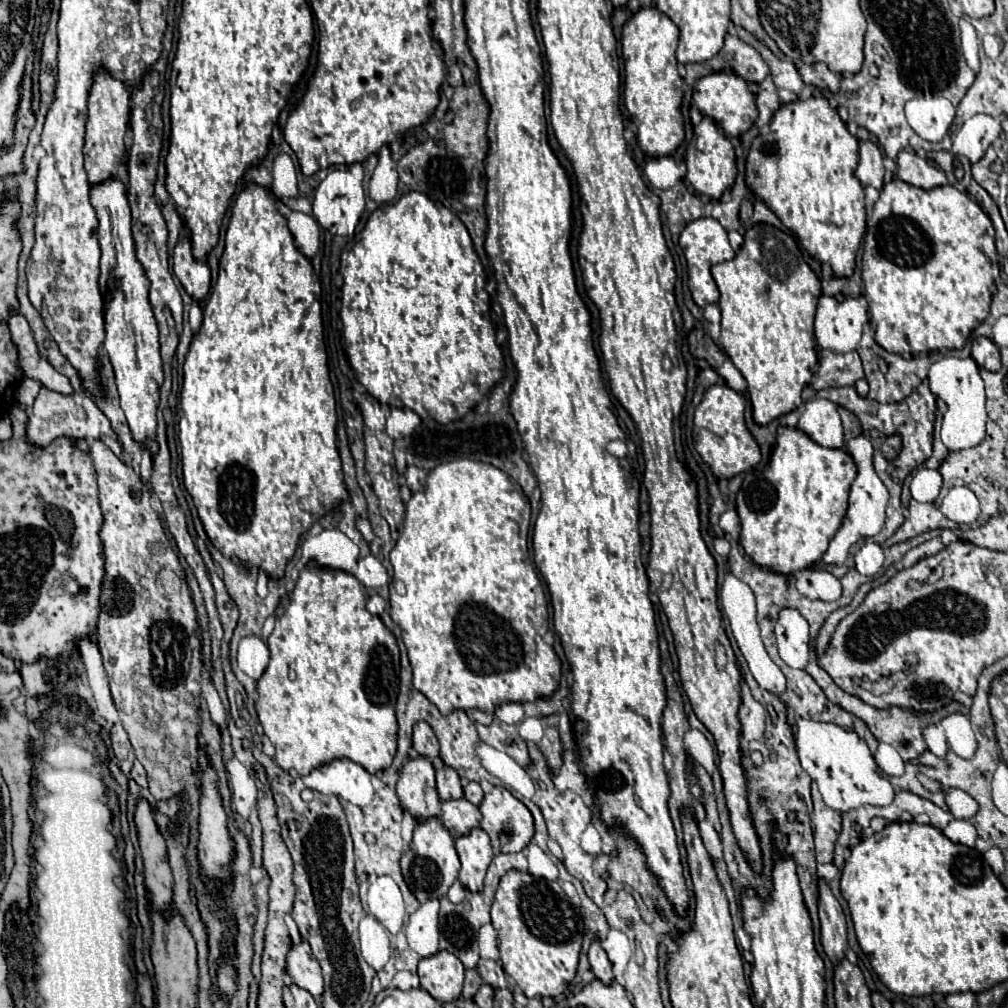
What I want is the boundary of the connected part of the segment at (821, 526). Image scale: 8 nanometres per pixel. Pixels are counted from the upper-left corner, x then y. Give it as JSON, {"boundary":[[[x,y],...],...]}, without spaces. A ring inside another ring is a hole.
{"boundary":[[[780,426],[778,428],[778,438],[776,438],[776,446],[774,446],[774,452],[772,452],[772,458],[768,462],[768,466],[764,470],[760,470],[760,476],[764,482],[742,482],[742,488],[736,496],[736,510],[740,514],[740,520],[742,520],[742,532],[740,532],[740,544],[744,546],[746,554],[752,556],[752,560],[758,564],[758,566],[768,566],[772,568],[774,572],[780,572],[780,574],[794,574],[796,570],[802,570],[802,568],[808,568],[812,564],[816,564],[824,552],[828,550],[828,544],[830,540],[834,538],[834,534],[840,530],[842,522],[844,522],[844,514],[848,510],[848,490],[856,478],[856,462],[852,460],[852,456],[842,450],[842,448],[824,448],[820,444],[816,444],[814,440],[810,440],[810,436],[806,436],[804,432],[800,432],[798,428],[788,428],[788,426]]]}

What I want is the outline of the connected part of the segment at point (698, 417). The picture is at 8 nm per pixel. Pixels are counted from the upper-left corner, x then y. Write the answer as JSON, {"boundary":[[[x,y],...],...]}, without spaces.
{"boundary":[[[724,384],[710,386],[696,408],[692,438],[694,438],[696,450],[710,464],[712,472],[718,478],[722,476],[732,478],[760,462],[760,448],[758,448],[758,442],[752,438],[750,430],[746,428],[744,410],[746,410],[746,398]]]}

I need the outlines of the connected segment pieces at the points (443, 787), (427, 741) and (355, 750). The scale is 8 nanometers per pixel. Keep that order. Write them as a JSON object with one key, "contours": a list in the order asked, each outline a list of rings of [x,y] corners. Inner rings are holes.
{"contours":[[[[442,766],[436,772],[436,784],[438,784],[438,794],[440,794],[442,802],[464,796],[464,790],[462,790],[462,784],[460,784],[460,776],[452,766]]],[[[416,722],[414,724],[414,734],[412,734],[412,746],[420,756],[426,756],[430,760],[434,760],[438,756],[438,738],[434,734],[434,730],[430,728],[428,722]]],[[[308,564],[290,594],[286,614],[276,618],[274,632],[268,638],[270,664],[258,680],[256,712],[264,734],[276,748],[274,760],[282,770],[296,770],[306,776],[316,766],[332,762],[332,758],[352,758],[370,774],[392,764],[398,732],[394,706],[400,686],[400,652],[392,632],[366,610],[366,600],[364,586],[352,574],[326,572],[316,564]]]]}

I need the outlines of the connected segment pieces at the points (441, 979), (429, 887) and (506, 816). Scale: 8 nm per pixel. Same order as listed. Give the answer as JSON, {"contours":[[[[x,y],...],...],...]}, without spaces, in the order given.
{"contours":[[[[440,950],[418,964],[420,986],[438,1002],[452,1002],[464,984],[464,964],[448,950]]],[[[438,816],[416,820],[414,836],[410,842],[410,848],[402,854],[402,874],[408,884],[408,888],[414,892],[414,896],[424,902],[428,898],[442,898],[446,896],[450,884],[458,878],[460,860],[456,854],[454,838],[448,834],[448,828],[440,822]]],[[[494,786],[480,802],[482,830],[500,852],[520,852],[534,836],[534,818],[530,810],[504,786]]]]}

